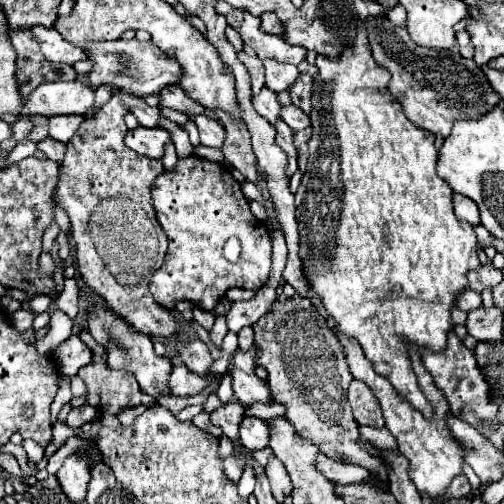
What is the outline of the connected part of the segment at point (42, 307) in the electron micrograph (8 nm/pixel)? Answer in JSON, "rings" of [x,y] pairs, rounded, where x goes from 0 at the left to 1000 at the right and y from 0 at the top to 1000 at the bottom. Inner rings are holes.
{"rings":[[[44,579],[44,587],[40,587],[40,599],[52,599],[52,603],[60,607],[60,615],[71,619],[71,623],[75,623],[75,619],[91,619],[91,611],[99,607],[99,591],[95,591],[95,587],[67,587],[63,595],[56,595],[48,579]]]}

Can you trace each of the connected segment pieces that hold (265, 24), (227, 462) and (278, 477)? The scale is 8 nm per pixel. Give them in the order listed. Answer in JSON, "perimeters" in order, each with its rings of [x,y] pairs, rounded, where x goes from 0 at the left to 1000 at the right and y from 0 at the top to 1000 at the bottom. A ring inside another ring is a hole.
{"perimeters":[[[[528,24],[528,28],[520,28],[520,60],[532,67],[560,67],[563,52],[560,52],[556,36],[548,36],[544,24]]],[[[460,899],[454,907],[444,911],[442,929],[452,950],[460,952],[466,960],[472,960],[482,938],[478,907]]],[[[536,909],[528,921],[528,944],[536,952],[540,964],[540,980],[552,996],[563,996],[563,984],[571,984],[579,976],[579,956],[575,944],[567,937],[567,929],[560,925],[560,917],[552,917],[552,909]]]]}

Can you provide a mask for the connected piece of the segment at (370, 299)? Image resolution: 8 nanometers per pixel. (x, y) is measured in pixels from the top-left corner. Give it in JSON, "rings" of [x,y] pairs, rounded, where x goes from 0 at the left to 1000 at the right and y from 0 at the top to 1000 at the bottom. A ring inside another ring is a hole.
{"rings":[[[710,56],[710,75],[702,83],[702,91],[694,99],[687,99],[671,123],[651,119],[647,111],[631,111],[627,115],[627,131],[635,139],[631,155],[623,159],[623,175],[619,175],[619,274],[615,274],[615,310],[611,310],[611,337],[599,349],[595,373],[587,381],[587,433],[591,433],[591,464],[595,464],[595,516],[603,528],[603,548],[611,556],[615,575],[623,575],[643,611],[647,623],[663,635],[667,655],[698,675],[706,675],[726,710],[738,718],[742,734],[758,746],[766,746],[774,754],[774,762],[782,766],[782,774],[790,778],[790,786],[806,798],[813,798],[825,813],[833,813],[841,821],[841,829],[857,829],[861,813],[853,806],[853,798],[841,790],[825,742],[817,734],[817,718],[810,706],[810,683],[829,687],[829,690],[845,690],[857,698],[877,698],[885,690],[885,671],[893,663],[893,655],[901,651],[897,639],[897,611],[905,611],[905,595],[909,587],[933,567],[929,563],[929,540],[933,536],[948,536],[952,528],[952,512],[944,500],[948,476],[940,464],[940,452],[929,440],[913,440],[901,429],[897,417],[897,373],[865,345],[865,321],[869,321],[869,298],[861,290],[861,266],[825,254],[821,242],[813,242],[798,218],[798,210],[766,183],[766,167],[774,159],[770,139],[762,139],[758,131],[750,131],[738,115],[738,99],[730,91],[726,79],[726,60]]]}

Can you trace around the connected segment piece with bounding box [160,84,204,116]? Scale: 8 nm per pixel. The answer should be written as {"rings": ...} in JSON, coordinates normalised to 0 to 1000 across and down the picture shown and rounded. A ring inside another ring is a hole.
{"rings":[[[345,167],[345,171],[329,171],[321,183],[317,183],[317,210],[325,214],[341,214],[341,218],[353,218],[353,222],[365,222],[365,226],[377,226],[377,230],[389,230],[389,226],[405,226],[405,214],[377,198],[369,190],[369,183]]]}

